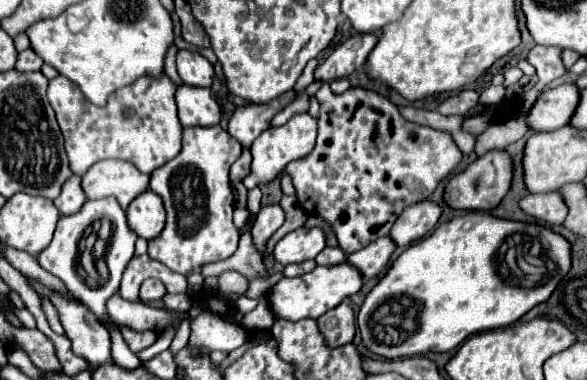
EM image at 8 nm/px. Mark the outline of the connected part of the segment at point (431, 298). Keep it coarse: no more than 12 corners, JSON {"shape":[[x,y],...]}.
{"shape":[[467,212],[365,296],[363,346],[449,352],[571,268],[545,226]]}

